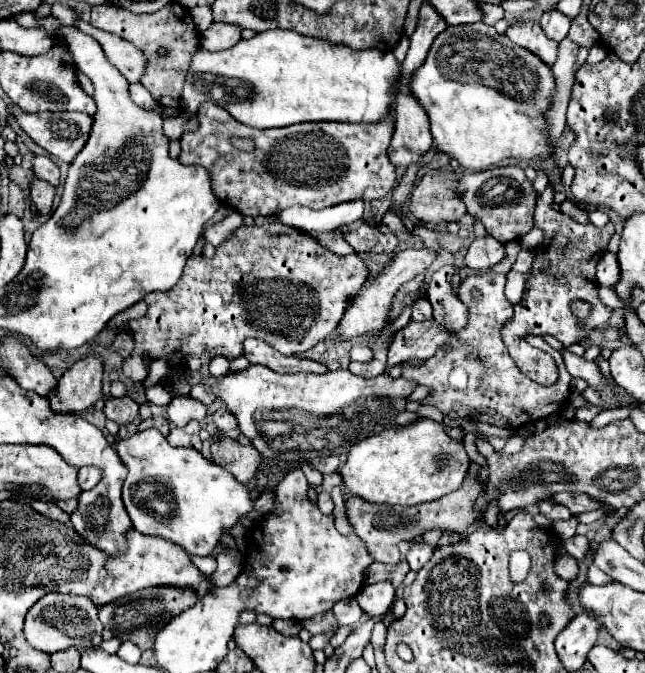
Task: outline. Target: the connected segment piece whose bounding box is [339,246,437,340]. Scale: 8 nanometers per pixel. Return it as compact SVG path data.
M423 246L423 248L407 248L407 250L399 252L399 254L389 262L389 266L387 266L383 272L379 272L373 280L369 280L369 282L363 284L363 288L359 290L359 296L351 302L351 306L347 306L345 316L343 316L341 322L339 322L341 338L343 338L343 340L351 340L351 338L361 336L361 334L365 334L365 332L383 328L385 318L387 318L387 314L389 314L389 310L391 310L391 302L393 302L395 292L397 292L403 284L407 284L411 278L415 278L417 274L425 274L427 268L431 266L431 262L433 262L435 258L437 258L437 252L435 252L433 248L427 248L427 246Z

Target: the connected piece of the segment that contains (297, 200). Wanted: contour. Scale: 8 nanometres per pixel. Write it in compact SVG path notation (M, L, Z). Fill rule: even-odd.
M203 102L197 110L199 128L185 132L181 136L181 164L203 166L209 172L215 196L239 210L243 216L269 216L277 210L285 210L295 204L309 206L311 210L323 210L349 200L379 200L385 198L395 186L395 166L391 166L387 148L393 134L393 116L379 124L341 124L341 122L305 122L287 128L251 128L237 122L227 110L215 102ZM231 138L251 138L255 148L251 152L241 152L231 144Z

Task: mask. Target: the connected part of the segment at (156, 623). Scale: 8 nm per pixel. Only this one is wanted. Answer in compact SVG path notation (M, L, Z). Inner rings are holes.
M149 588L141 590L135 594L127 594L111 604L105 604L99 608L99 620L103 628L111 630L115 638L121 642L131 640L135 642L141 650L151 650L153 648L153 638L159 628L169 622L169 618L181 614L185 608L191 608L197 602L193 590L179 590L179 588Z

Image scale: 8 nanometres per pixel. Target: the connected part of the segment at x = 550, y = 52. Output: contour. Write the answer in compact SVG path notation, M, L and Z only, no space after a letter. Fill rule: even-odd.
M523 20L515 26L511 26L507 32L505 32L515 44L539 54L539 58L543 58L543 62L547 62L549 66L555 64L555 58L557 58L557 42L551 42L541 26L535 22L535 20Z

